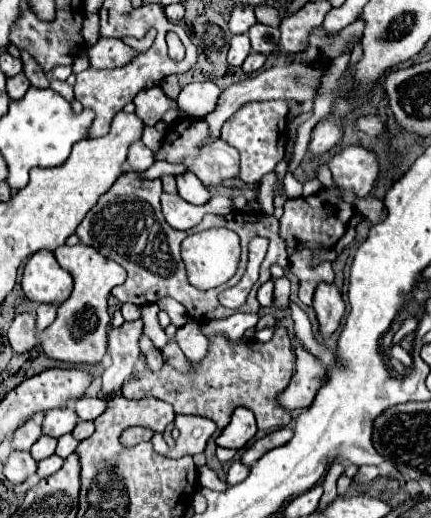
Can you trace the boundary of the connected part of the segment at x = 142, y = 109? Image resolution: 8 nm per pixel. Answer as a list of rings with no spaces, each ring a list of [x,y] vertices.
[[[158,86],[144,88],[142,92],[138,92],[138,96],[134,98],[134,106],[136,106],[136,116],[142,118],[144,126],[154,126],[162,118],[162,114],[170,108],[174,108],[180,118],[186,116],[182,110],[178,110],[176,102],[170,100]]]

